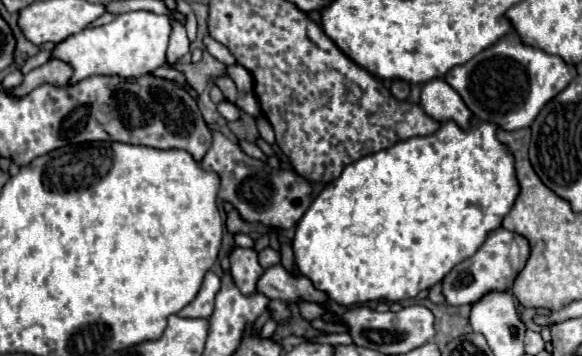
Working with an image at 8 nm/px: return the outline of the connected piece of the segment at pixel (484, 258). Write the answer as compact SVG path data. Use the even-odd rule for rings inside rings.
M502 227L494 229L486 241L482 243L482 247L466 261L458 263L442 281L442 293L446 297L446 301L450 305L472 305L476 303L476 299L480 299L480 295L484 295L484 291L490 289L510 289L512 287L512 279L514 279L514 269L512 263L508 259L510 255L510 243L516 239L516 235L512 231L506 231Z

